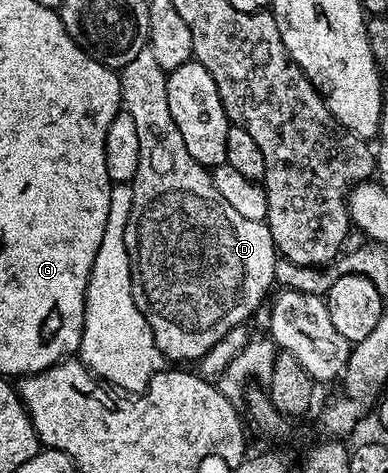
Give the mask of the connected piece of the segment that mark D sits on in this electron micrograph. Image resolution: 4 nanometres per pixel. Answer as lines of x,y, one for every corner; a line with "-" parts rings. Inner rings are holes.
145,47
143,53
139,53
131,61
127,61
127,65
120,68
119,78
121,80
121,106
135,121
135,133
139,136
139,169
131,184
133,188
131,217
127,217
127,233
125,234
125,244
131,261
131,293
135,297
135,305
139,305
139,313
143,313
147,325
151,325
155,345
161,350
162,356
166,360
174,359
177,362
174,364
177,365
193,365
204,359
217,346
220,339
227,337
227,333
231,333
231,329
248,324
247,321
256,313
257,306
264,301
265,294
267,294
266,299
270,294
269,286
277,279
275,265
279,258
279,252
269,232
269,224
250,221
247,217
239,214
232,205
227,205
227,201
223,201
219,189
215,189
212,174
202,167
199,161
195,161
195,157
191,157
191,153
187,153
187,145
179,134
179,125
175,125
175,121
171,117
171,109
167,106
167,73
163,69
159,69
159,64
155,61
155,53
151,48

